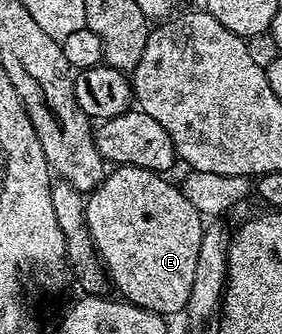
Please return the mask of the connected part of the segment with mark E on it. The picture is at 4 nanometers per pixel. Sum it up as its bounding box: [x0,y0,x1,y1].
[85,165,203,316]

